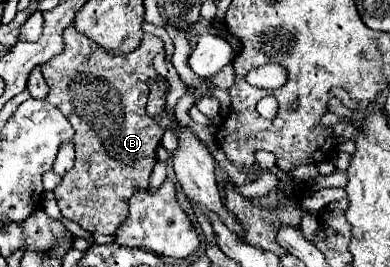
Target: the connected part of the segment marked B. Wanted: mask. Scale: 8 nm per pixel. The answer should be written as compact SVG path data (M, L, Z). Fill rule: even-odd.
M68 26L64 30L64 52L46 64L42 64L44 80L50 88L46 102L54 104L74 126L74 148L76 148L76 164L74 168L62 178L60 186L56 186L54 196L58 200L60 212L78 222L88 232L100 232L100 234L114 234L116 226L124 222L124 214L128 212L128 198L134 194L134 190L142 190L148 186L150 172L156 164L156 148L162 142L164 128L156 122L154 116L146 112L150 86L148 80L164 80L154 70L153 59L163 49L163 45L152 45L152 38L148 34L142 36L142 42L136 50L128 54L114 54L110 50L104 50L94 40L80 34L74 26Z

